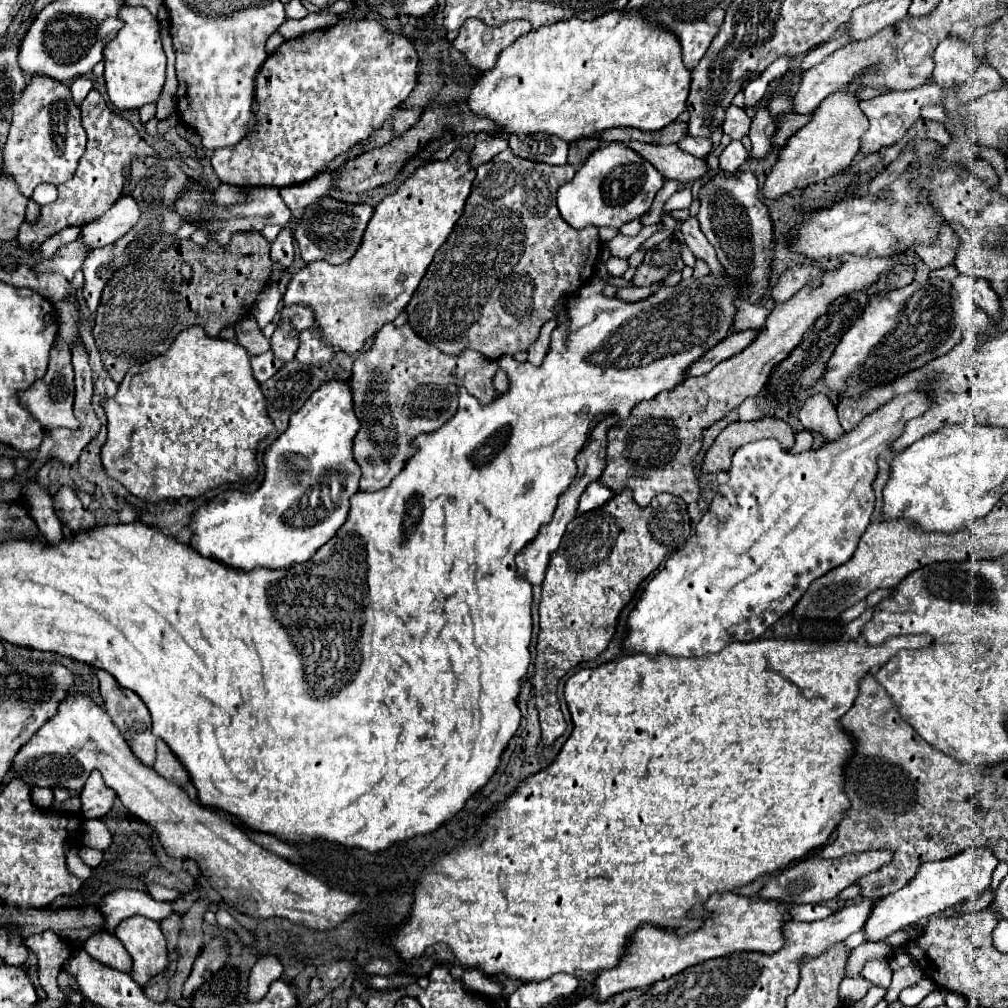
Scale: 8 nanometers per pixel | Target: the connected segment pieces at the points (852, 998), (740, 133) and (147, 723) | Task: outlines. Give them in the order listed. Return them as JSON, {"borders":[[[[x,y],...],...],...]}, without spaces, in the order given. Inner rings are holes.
{"borders":[[[[845,978],[841,982],[841,990],[839,990],[841,992],[841,1000],[845,1004],[853,1004],[853,1002],[861,1000],[867,994],[867,990],[873,988],[873,986],[875,984],[865,980],[865,978]]],[[[731,104],[723,122],[723,134],[729,134],[733,140],[743,140],[745,136],[749,136],[749,126],[751,120],[747,118],[745,110]]],[[[95,670],[97,672],[97,678],[99,678],[99,690],[101,690],[101,698],[105,702],[105,712],[111,716],[113,724],[119,728],[119,732],[123,734],[123,738],[129,742],[133,754],[137,758],[143,760],[143,764],[147,766],[153,766],[153,760],[155,760],[155,742],[157,738],[153,736],[151,732],[151,714],[147,710],[147,706],[143,704],[143,700],[129,690],[129,698],[127,698],[127,690],[121,688],[117,684],[117,680],[113,680],[109,676],[109,672],[105,670]]]]}

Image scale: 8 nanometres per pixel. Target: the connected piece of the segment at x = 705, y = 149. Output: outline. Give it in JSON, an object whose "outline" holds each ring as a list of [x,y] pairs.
{"outline":[[[685,136],[679,142],[679,148],[689,152],[689,154],[693,154],[695,158],[707,158],[713,152],[713,142],[711,142],[711,138],[691,138],[691,136]]]}

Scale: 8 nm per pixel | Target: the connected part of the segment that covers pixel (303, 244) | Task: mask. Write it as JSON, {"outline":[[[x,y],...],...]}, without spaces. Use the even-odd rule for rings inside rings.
{"outline":[[[319,198],[315,204],[311,204],[301,222],[299,222],[299,232],[294,232],[301,258],[309,264],[315,260],[327,260],[333,266],[343,264],[345,260],[351,260],[353,254],[357,252],[363,232],[367,228],[369,218],[373,216],[373,208],[365,204],[343,204],[333,198]]]}

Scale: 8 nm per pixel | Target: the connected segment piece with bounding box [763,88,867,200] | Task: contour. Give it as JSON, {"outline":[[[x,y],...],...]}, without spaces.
{"outline":[[[853,88],[849,92],[827,96],[827,100],[813,112],[813,120],[797,130],[779,152],[779,160],[763,184],[763,196],[769,200],[777,200],[795,188],[803,190],[845,170],[859,152],[861,136],[867,128],[867,120],[861,116],[861,112],[857,112],[857,104],[859,98],[855,98]]]}

